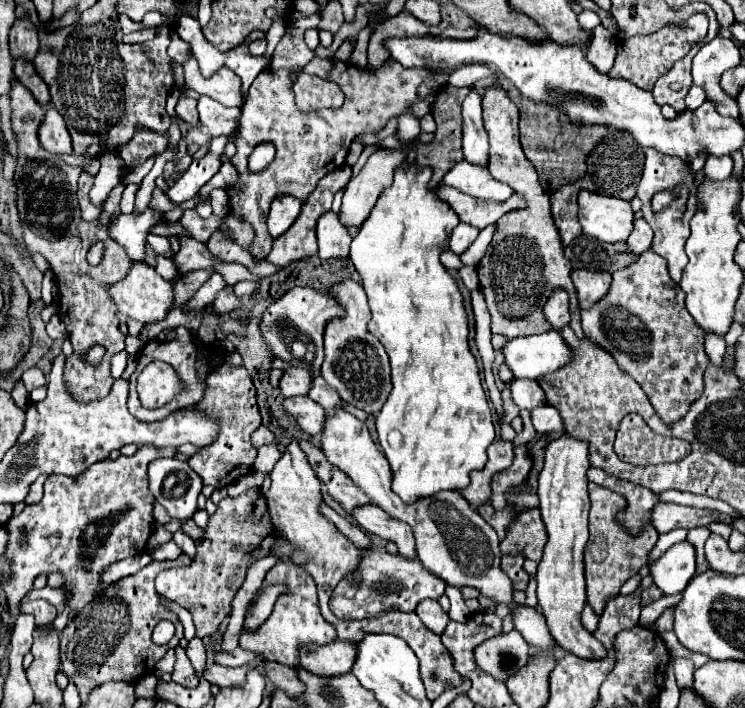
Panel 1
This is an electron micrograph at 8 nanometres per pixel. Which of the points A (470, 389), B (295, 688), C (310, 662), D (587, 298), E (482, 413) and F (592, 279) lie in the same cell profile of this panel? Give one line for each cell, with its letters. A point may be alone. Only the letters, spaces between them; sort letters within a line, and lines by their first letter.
A E
B
C
D F

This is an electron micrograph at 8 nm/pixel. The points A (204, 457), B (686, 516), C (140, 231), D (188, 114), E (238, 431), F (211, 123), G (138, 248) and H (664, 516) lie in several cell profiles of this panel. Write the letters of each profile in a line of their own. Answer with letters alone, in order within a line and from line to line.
A E
B H
C G
D
F

